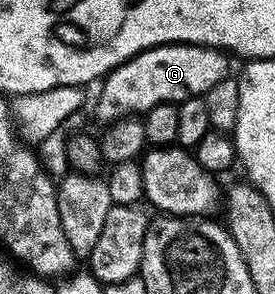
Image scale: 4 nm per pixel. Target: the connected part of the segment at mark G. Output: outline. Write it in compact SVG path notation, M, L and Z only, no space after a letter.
M166 43L151 47L118 65L99 84L96 115L101 124L113 123L125 115L139 116L159 103L179 105L187 99L203 97L218 81L229 78L229 56L214 47L198 47L195 43Z

